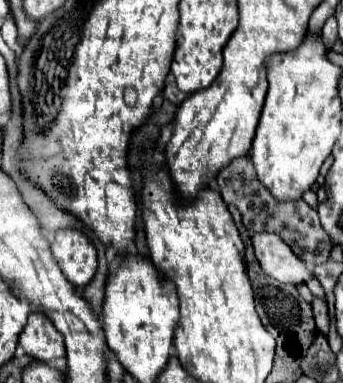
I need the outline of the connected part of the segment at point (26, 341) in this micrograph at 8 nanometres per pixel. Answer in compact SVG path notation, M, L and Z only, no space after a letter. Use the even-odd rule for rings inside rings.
M31 312L29 322L25 330L21 332L19 344L23 346L25 354L37 358L37 360L51 360L65 356L65 344L63 334L53 326L49 318L45 318L43 312Z

